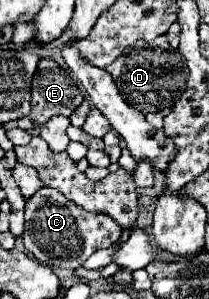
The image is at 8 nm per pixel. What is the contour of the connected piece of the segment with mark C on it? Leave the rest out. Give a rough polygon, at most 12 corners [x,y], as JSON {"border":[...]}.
{"border":[[56,189],[26,201],[24,247],[48,267],[82,267],[122,227]]}

